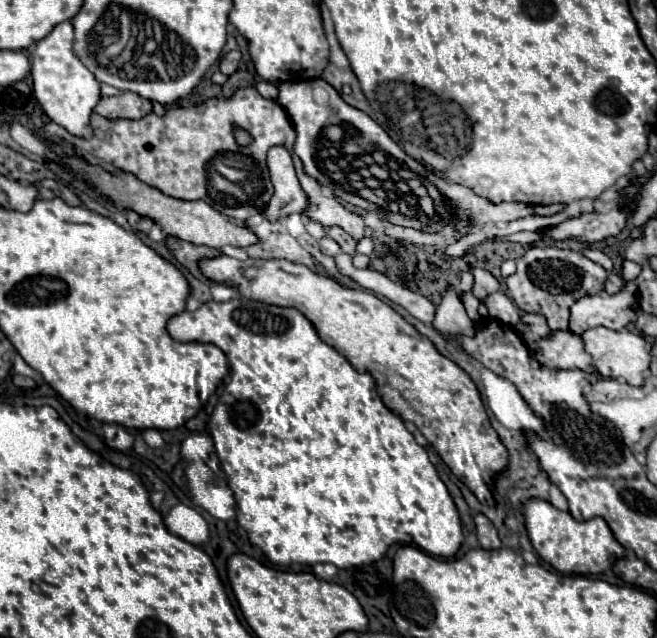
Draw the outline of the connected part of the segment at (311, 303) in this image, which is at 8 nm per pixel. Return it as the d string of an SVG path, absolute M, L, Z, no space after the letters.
M219 256L211 260L201 260L201 270L209 280L215 282L229 282L239 288L239 292L251 300L275 304L275 306L289 306L297 308L305 318L309 318L319 332L319 338L333 346L339 354L343 354L357 370L369 372L377 380L377 392L383 398L383 402L399 414L405 422L413 422L419 432L435 446L443 462L451 468L451 472L467 484L475 496L483 504L493 504L493 498L489 494L489 474L493 470L501 470L505 466L505 450L501 446L501 440L497 438L497 432L493 430L489 416L483 408L481 396L473 380L465 370L461 370L453 360L439 354L433 342L425 338L423 334L417 334L413 326L403 320L389 304L379 300L375 294L365 290L351 290L337 284L333 278L321 276L311 272L307 266L285 262L285 260L237 260L229 256Z

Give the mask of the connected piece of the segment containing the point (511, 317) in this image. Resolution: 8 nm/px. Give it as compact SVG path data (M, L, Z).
M493 292L485 298L485 306L489 310L489 316L505 326L515 326L521 318L519 318L519 310L515 308L515 304L503 294L503 292Z

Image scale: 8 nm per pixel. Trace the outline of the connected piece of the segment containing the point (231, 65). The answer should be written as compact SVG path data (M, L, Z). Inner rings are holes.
M239 50L227 52L227 54L221 58L221 62L219 62L219 70L221 70L221 74L231 76L231 74L237 70L239 60L241 60L241 52L239 52Z

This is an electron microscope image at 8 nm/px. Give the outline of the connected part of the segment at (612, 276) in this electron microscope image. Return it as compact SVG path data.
M611 272L608 274L605 282L605 292L607 294L617 294L623 288L625 281L621 278L620 274Z

